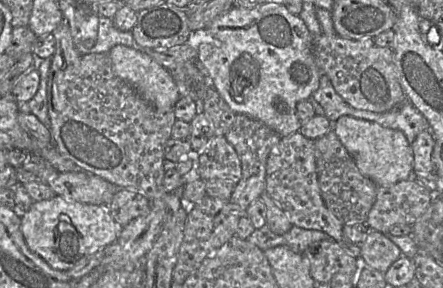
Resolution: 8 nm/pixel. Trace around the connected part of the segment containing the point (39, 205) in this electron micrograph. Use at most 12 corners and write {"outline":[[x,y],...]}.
{"outline":[[56,195],[21,216],[31,252],[69,270],[116,242],[108,206]]}

